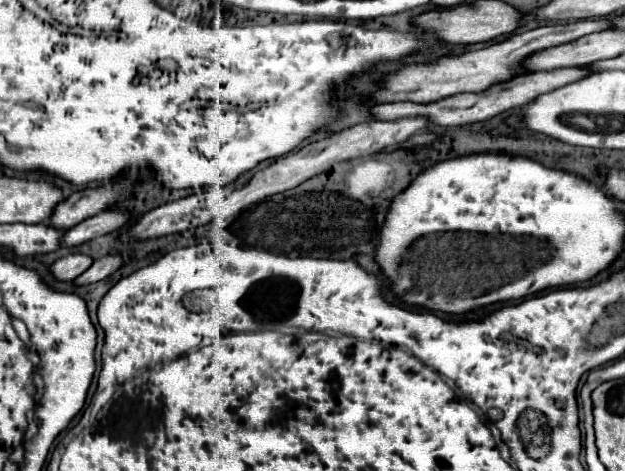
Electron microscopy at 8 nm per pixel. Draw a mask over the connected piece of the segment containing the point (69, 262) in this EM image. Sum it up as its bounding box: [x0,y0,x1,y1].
[51,253,91,281]

